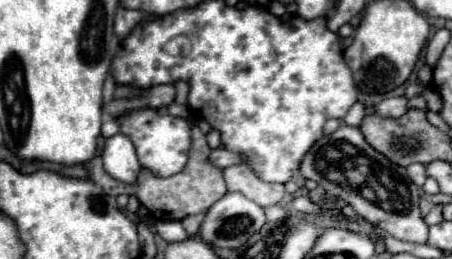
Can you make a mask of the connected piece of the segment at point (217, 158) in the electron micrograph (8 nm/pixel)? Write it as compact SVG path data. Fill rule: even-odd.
M212 149L210 151L210 157L208 157L216 167L224 169L224 167L230 167L230 165L236 165L236 163L242 163L242 157L238 153L232 153L228 149Z

